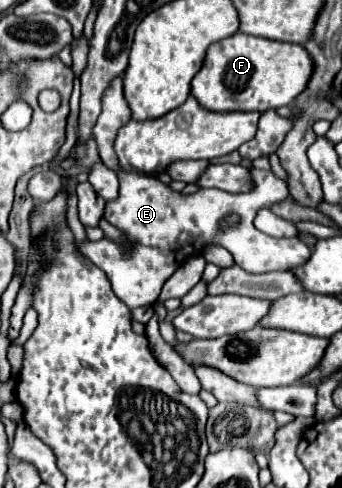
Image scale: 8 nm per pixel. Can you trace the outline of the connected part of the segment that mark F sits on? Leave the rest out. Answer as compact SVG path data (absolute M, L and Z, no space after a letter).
M235 33L207 49L205 63L191 83L191 93L211 111L241 109L263 113L293 103L307 89L311 73L313 59L301 45Z

